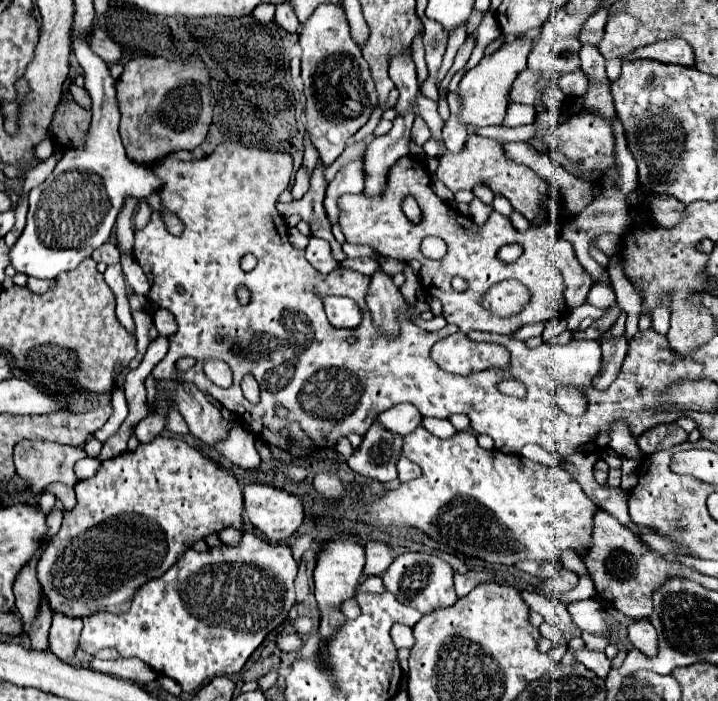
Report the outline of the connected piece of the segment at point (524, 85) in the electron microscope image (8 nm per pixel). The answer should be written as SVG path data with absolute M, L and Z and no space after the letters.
M524 69L522 73L518 73L516 81L512 83L510 95L508 95L508 103L520 103L520 105L532 105L536 107L540 103L540 91L538 91L538 81L542 79L540 71L532 71L532 69Z

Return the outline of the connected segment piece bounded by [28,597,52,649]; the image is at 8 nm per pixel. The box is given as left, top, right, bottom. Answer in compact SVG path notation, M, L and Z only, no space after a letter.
M42 597L42 607L40 607L40 615L36 617L36 621L30 627L30 639L32 639L32 647L34 649L48 649L48 629L50 629L50 621L52 621L52 611L48 609L44 597Z

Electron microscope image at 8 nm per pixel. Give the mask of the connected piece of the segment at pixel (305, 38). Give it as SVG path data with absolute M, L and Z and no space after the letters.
M324 3L310 15L300 33L300 47L308 113L306 129L314 147L320 151L320 161L330 165L344 151L346 141L370 119L378 103L374 81L360 47L350 35L342 3Z

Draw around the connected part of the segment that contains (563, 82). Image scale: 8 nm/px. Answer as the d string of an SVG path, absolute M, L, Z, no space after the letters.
M576 69L576 71L564 73L564 75L558 79L558 87L560 87L566 95L584 95L586 89L588 89L588 79L586 79L586 75L584 75L582 69Z

